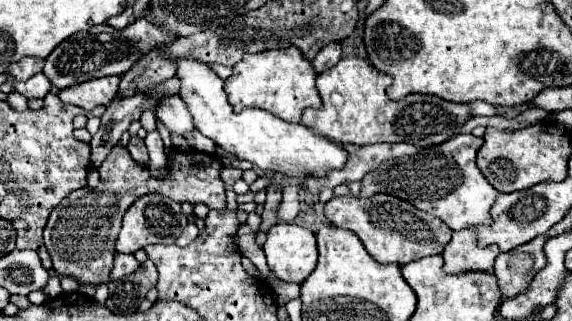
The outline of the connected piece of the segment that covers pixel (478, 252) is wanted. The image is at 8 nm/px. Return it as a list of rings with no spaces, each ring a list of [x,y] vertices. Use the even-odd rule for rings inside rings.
[[[474,228],[452,232],[452,240],[444,250],[444,272],[446,274],[464,274],[464,272],[492,272],[494,260],[500,254],[498,246],[478,248]]]

